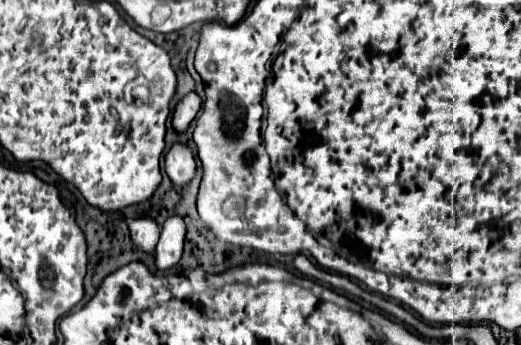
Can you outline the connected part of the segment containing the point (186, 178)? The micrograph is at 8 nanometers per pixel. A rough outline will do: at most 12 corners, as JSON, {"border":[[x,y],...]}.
{"border":[[185,145],[165,155],[165,171],[183,189],[195,179],[197,163]]}

